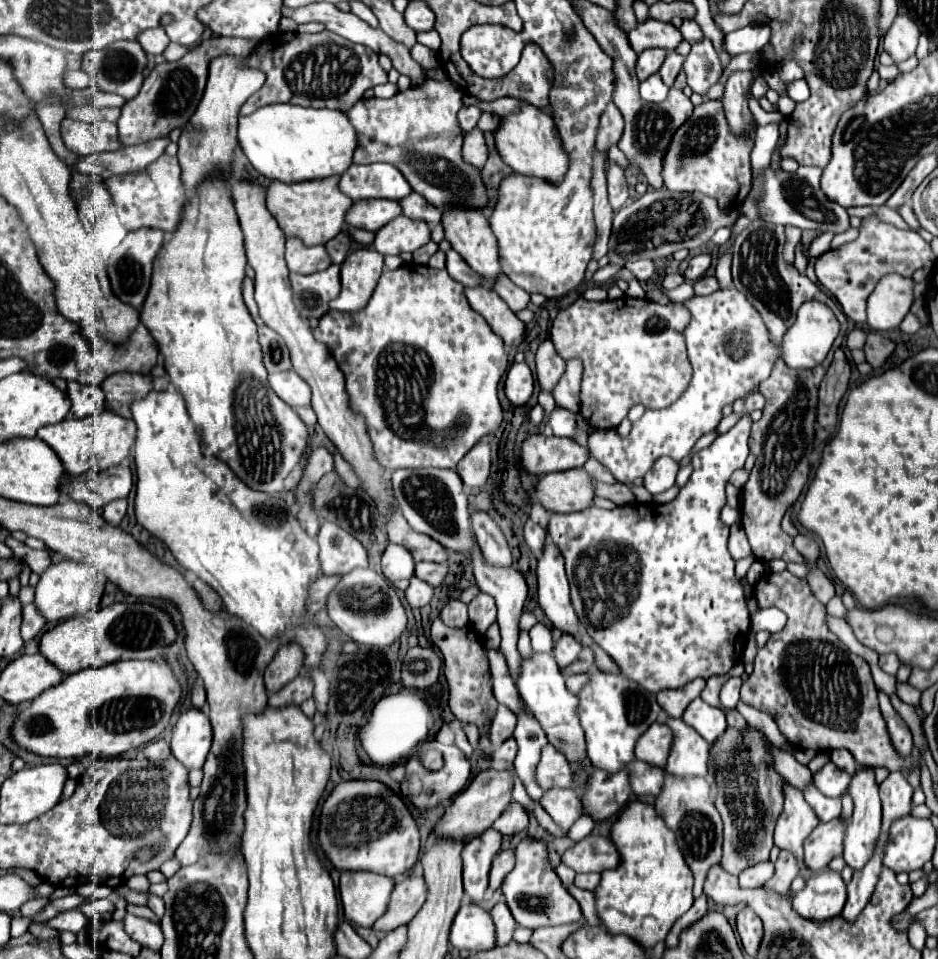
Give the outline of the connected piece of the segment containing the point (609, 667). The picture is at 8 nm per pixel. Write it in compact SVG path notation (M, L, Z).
M595 645L593 651L595 651L595 667L599 671L607 671L607 673L617 673L619 675L619 667L615 667L615 661L611 661L611 657L607 657L607 653L603 653L603 649L599 649Z

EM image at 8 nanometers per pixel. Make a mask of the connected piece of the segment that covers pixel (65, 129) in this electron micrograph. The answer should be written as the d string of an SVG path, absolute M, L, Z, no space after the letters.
M65 117L61 121L61 137L69 151L85 157L103 151L119 149L117 125L109 121L95 121L91 125Z

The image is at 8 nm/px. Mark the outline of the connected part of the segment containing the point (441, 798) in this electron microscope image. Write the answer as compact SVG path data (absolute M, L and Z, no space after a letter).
M431 741L431 747L443 753L445 763L439 771L427 771L417 753L407 761L407 777L417 775L421 779L421 793L415 797L415 805L421 811L431 809L437 803L447 803L453 795L463 791L471 775L471 765L461 749L455 745L441 745L437 741Z

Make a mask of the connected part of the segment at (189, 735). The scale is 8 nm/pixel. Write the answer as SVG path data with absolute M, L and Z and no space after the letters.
M191 707L187 713L181 713L177 725L173 727L171 753L185 765L185 769L201 769L211 747L211 723L207 709L199 711Z

